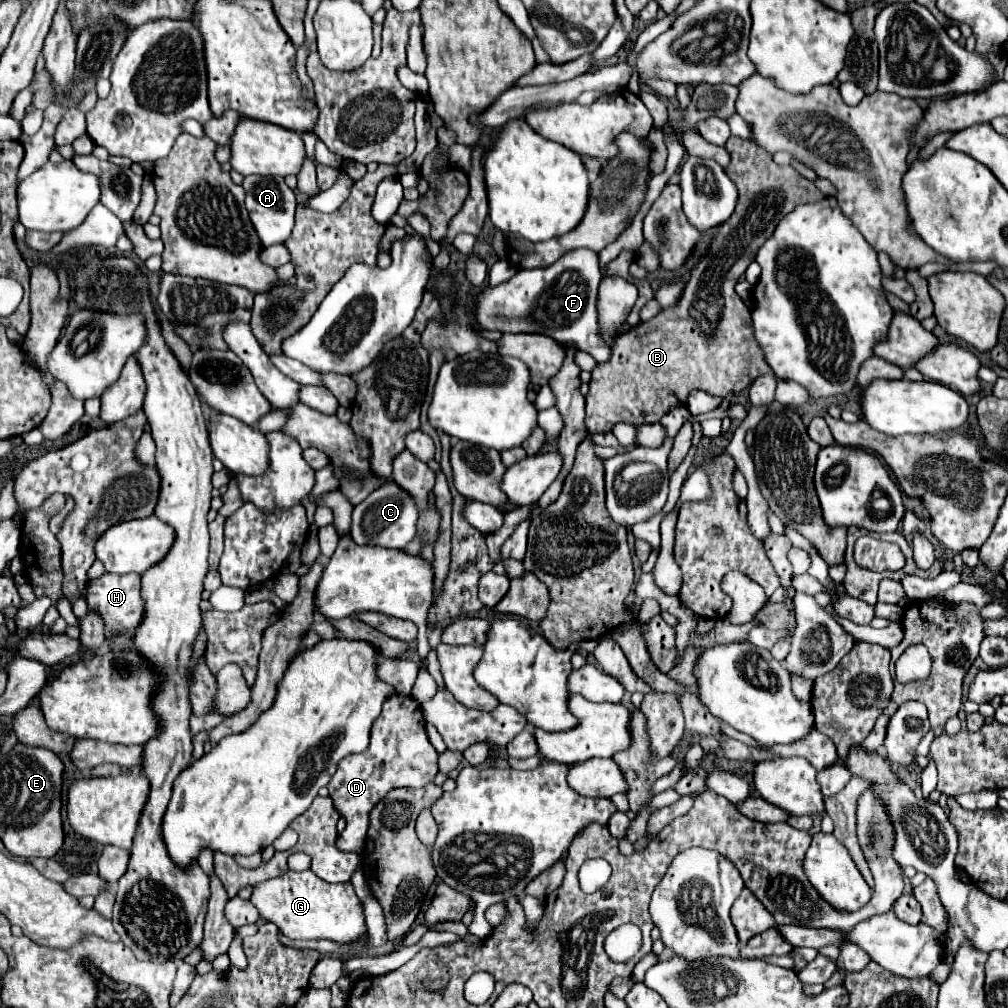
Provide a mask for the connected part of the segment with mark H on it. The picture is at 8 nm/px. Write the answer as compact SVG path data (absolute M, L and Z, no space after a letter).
M103 574L97 580L89 582L87 588L87 606L91 612L97 612L105 624L105 638L115 640L125 634L135 634L137 626L145 618L145 602L141 598L141 576L139 574Z

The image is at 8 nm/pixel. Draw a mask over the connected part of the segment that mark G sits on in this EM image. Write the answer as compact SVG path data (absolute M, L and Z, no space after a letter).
M311 870L303 872L287 872L281 878L271 878L255 886L255 892L251 896L253 906L259 910L263 920L273 922L287 938L293 940L331 940L337 942L339 946L349 946L357 940L365 940L369 944L367 928L365 928L365 918L363 918L363 906L359 898L355 896L355 890L351 884L327 884L321 878L317 878Z

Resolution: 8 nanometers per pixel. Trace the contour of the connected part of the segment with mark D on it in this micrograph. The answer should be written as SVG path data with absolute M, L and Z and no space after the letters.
M407 696L387 698L383 702L381 714L373 722L369 748L363 754L349 754L347 758L343 758L331 782L327 784L329 796L333 798L335 806L339 806L339 814L347 820L347 828L337 837L337 848L346 852L362 852L371 808L393 788L423 788L433 782L439 772L437 758L439 754L431 746L425 732L425 718L419 702Z

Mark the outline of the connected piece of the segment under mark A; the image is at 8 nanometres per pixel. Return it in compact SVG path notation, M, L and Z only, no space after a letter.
M245 176L243 178L243 190L247 194L247 210L251 216L251 222L259 234L259 240L263 246L271 244L283 244L285 238L291 234L295 224L295 194L285 184L283 178L263 178L263 176Z

